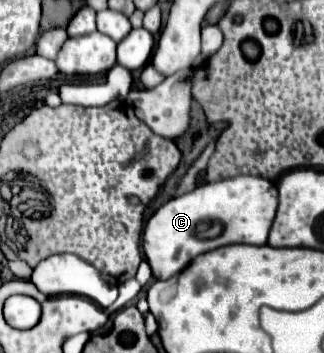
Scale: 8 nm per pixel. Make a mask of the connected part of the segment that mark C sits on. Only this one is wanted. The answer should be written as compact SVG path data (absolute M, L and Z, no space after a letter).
M233 176L219 182L207 182L193 192L165 202L145 224L143 252L157 280L179 274L195 256L229 244L267 244L269 228L277 210L277 188L271 180L259 176Z

